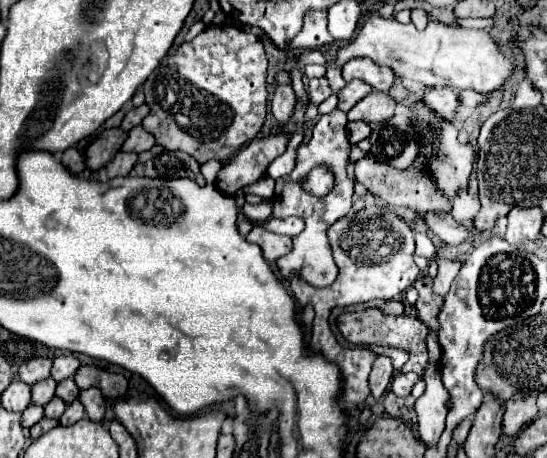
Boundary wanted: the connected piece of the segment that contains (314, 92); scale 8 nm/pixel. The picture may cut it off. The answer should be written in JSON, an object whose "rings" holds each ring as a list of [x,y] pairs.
{"rings":[[[317,77],[317,79],[311,79],[309,81],[309,107],[305,111],[305,121],[311,121],[317,117],[317,107],[327,99],[331,97],[333,91],[329,87],[329,81],[327,77]]]}

